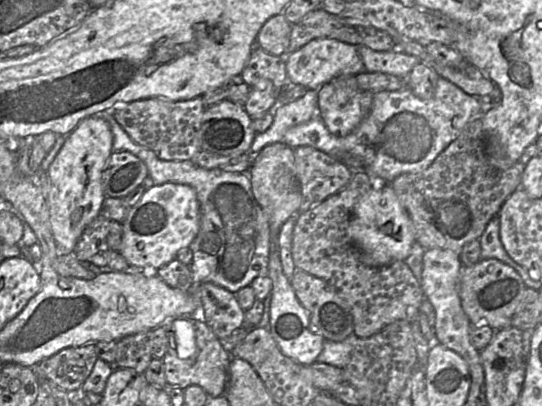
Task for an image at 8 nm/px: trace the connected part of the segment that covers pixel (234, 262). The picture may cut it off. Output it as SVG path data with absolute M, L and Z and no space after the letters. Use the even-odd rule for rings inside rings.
M112 111L95 116L105 118L110 124L113 152L129 151L141 159L155 185L176 183L188 185L195 190L200 204L200 228L190 245L193 253L190 268L194 284L211 282L235 294L241 288L250 286L255 278L268 277L270 252L268 217L253 195L251 180L247 173L209 170L197 166L191 160L162 160L149 148L133 141L113 118ZM253 265L257 265L260 269L254 270Z

